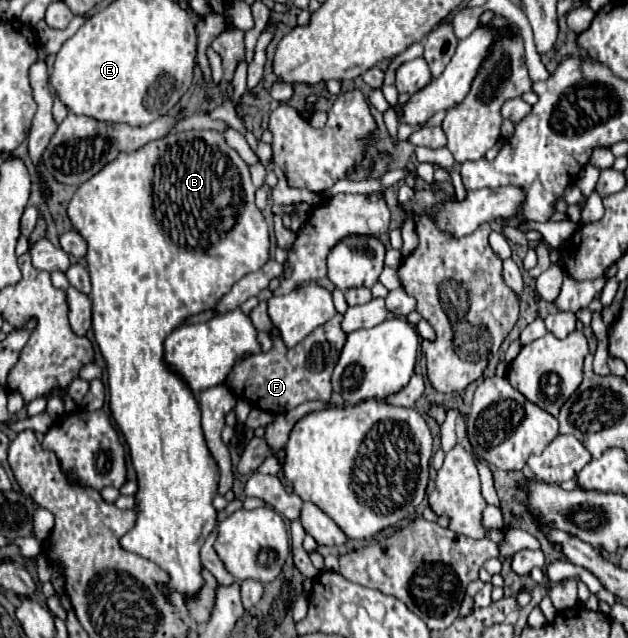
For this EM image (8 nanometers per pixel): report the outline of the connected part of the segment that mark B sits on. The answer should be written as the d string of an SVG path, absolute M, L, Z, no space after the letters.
M186 131L186 133L168 135L164 139L156 139L156 141L144 145L142 149L138 149L130 155L128 153L118 155L112 163L108 163L108 167L104 167L92 179L88 179L88 183L80 185L78 191L74 193L70 205L68 205L68 217L70 217L72 225L88 241L86 261L90 263L90 279L92 279L92 327L94 327L96 343L98 343L98 347L100 347L100 351L106 359L106 367L108 367L110 409L112 409L112 415L114 415L114 419L116 419L116 423L118 423L120 431L124 433L124 439L130 447L132 465L138 473L138 485L140 485L138 495L136 495L138 511L140 511L138 521L136 521L134 529L128 531L120 539L120 545L126 551L138 553L140 557L150 559L156 565L160 565L162 569L166 569L168 575L170 575L170 587L174 587L182 595L196 595L196 591L204 583L204 579L200 575L202 565L200 565L198 553L200 553L200 547L204 545L204 539L216 527L216 509L212 507L212 499L216 495L218 471L216 471L216 463L214 463L214 459L212 459L212 455L210 455L210 451L204 443L204 435L202 435L202 427L200 427L198 401L196 401L194 393L188 389L188 385L164 365L162 345L164 345L164 339L172 333L172 329L176 329L186 317L196 315L200 311L212 309L216 305L216 301L222 295L226 295L236 281L242 279L242 275L258 271L268 261L268 249L270 249L268 225L266 225L264 215L260 213L260 209L254 205L254 191L256 191L256 187L250 181L248 165L244 163L244 159L240 161L240 155L232 147L226 145L224 137L218 131Z

